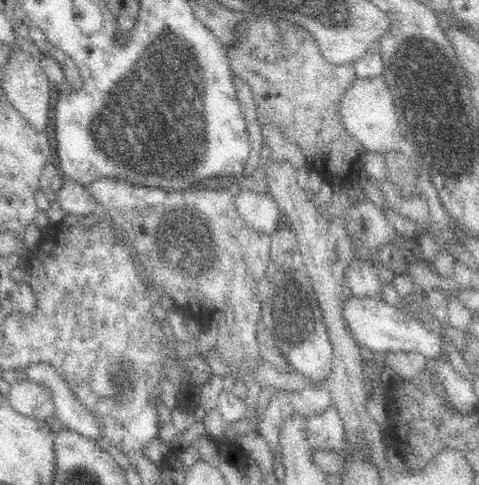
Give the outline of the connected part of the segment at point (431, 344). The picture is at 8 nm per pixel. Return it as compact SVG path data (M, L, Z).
M349 296L344 302L344 318L348 321L351 333L359 347L367 348L373 354L400 354L400 352L417 352L428 362L445 360L449 362L447 348L440 332L430 331L422 324L409 322L396 306L386 302L382 297Z

